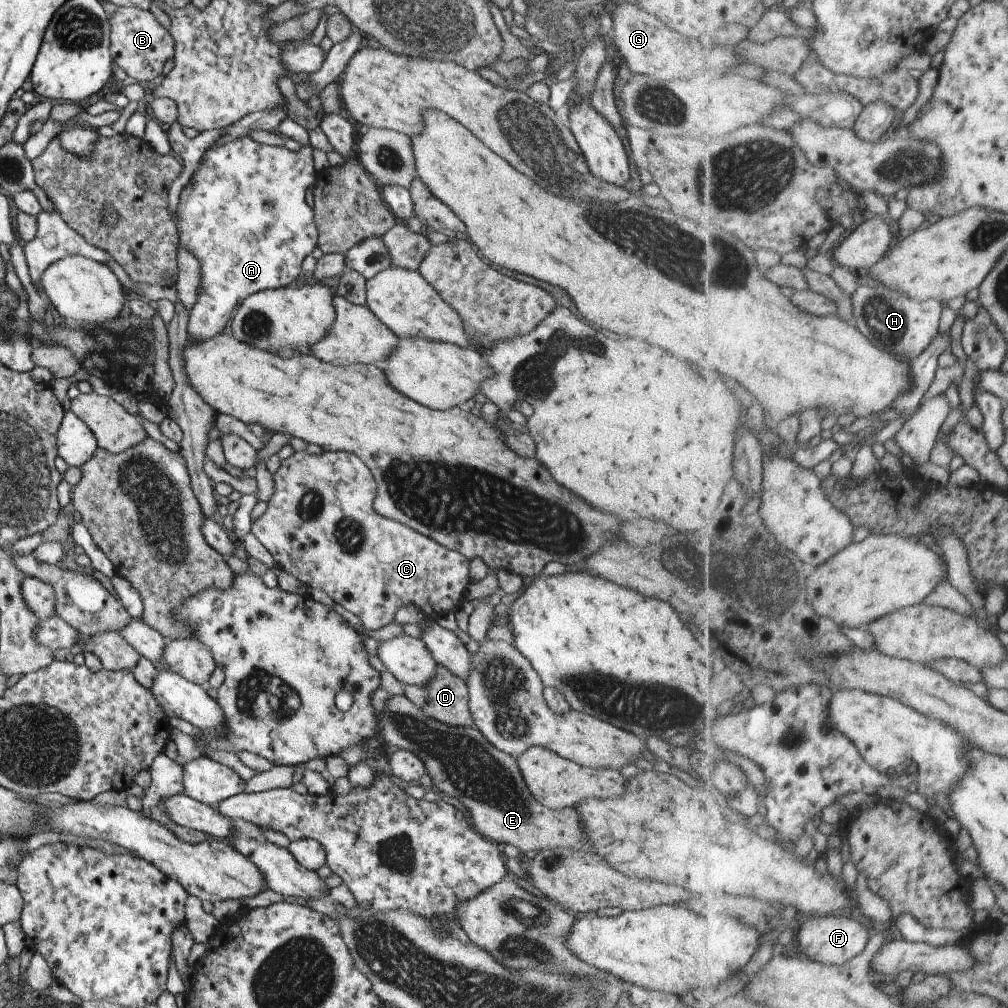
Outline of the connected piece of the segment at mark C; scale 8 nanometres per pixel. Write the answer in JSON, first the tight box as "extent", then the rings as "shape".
{"extent":[250,451,470,630],"shape":[[[293,451],[289,457],[280,460],[280,466],[272,475],[272,481],[274,493],[270,500],[266,502],[265,512],[250,525],[250,532],[261,543],[261,546],[271,554],[275,564],[285,570],[287,574],[291,574],[295,580],[299,580],[304,586],[318,588],[325,592],[345,612],[349,611],[351,614],[355,614],[361,620],[364,628],[377,630],[377,628],[389,624],[393,620],[395,610],[403,604],[413,604],[427,618],[440,617],[447,614],[447,612],[454,613],[461,606],[463,591],[470,583],[467,577],[469,559],[463,557],[460,552],[446,549],[434,540],[430,540],[430,538],[403,526],[403,524],[379,516],[372,507],[372,500],[376,493],[376,482],[369,469],[355,455],[345,451],[323,451],[318,455],[308,454],[305,451]]]}

